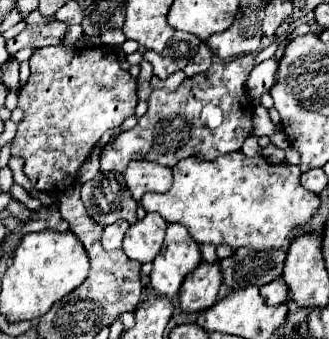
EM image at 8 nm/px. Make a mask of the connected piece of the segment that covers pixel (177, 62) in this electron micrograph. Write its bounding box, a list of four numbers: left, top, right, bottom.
[143,32,201,80]

